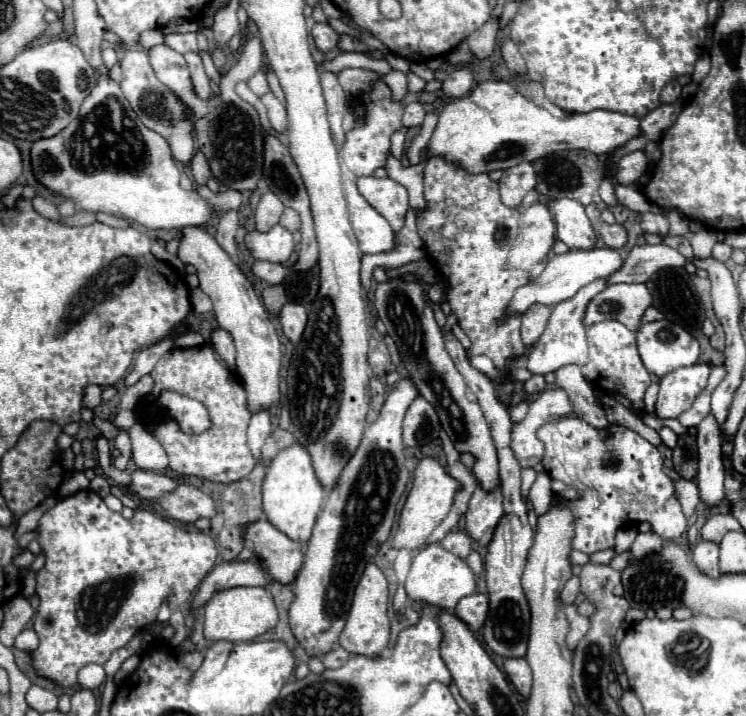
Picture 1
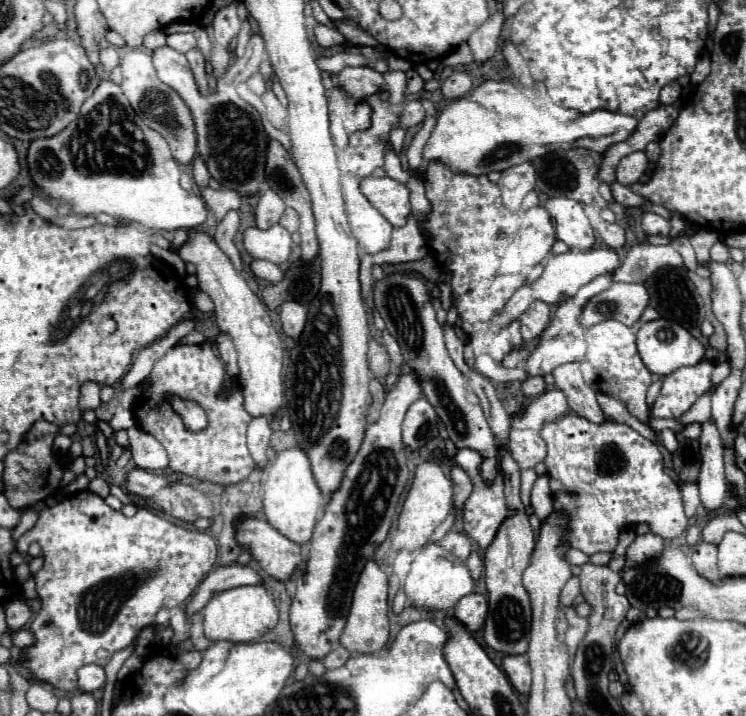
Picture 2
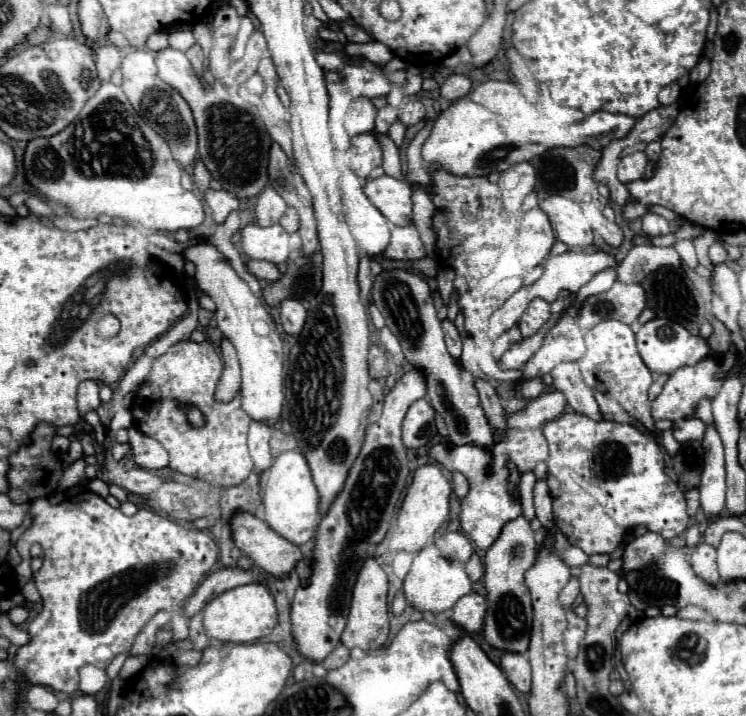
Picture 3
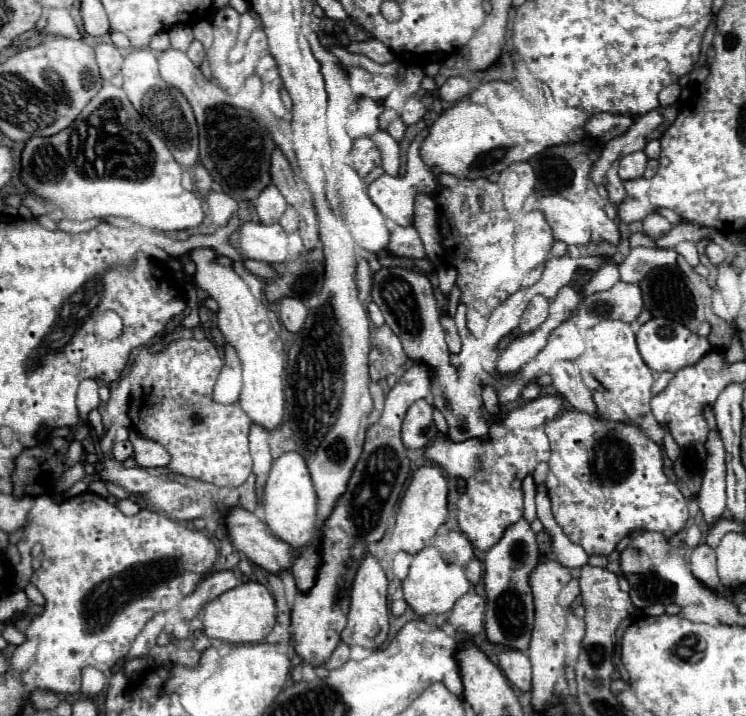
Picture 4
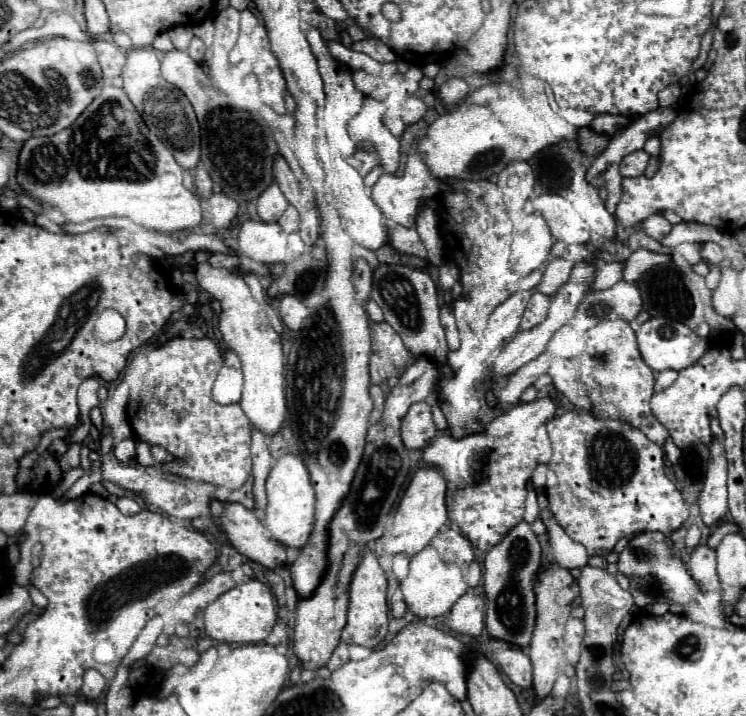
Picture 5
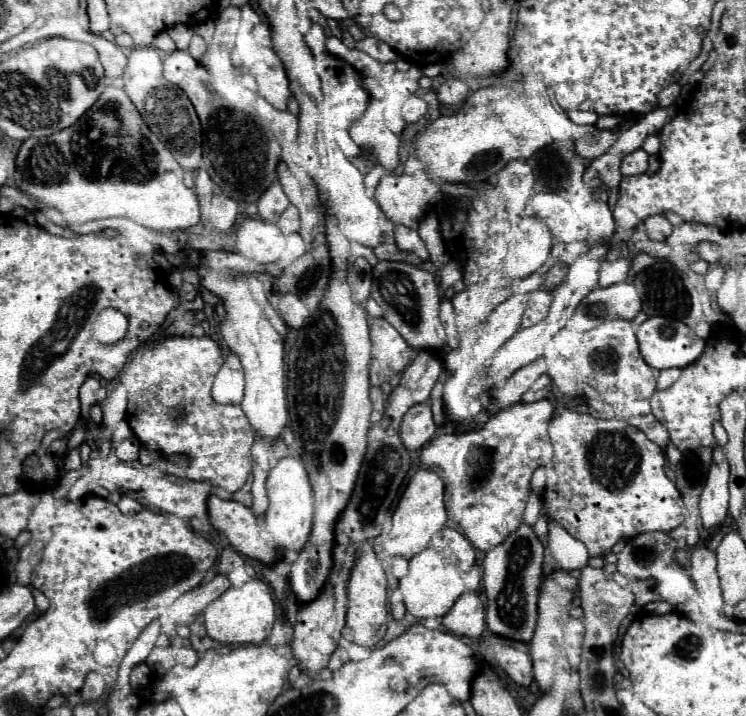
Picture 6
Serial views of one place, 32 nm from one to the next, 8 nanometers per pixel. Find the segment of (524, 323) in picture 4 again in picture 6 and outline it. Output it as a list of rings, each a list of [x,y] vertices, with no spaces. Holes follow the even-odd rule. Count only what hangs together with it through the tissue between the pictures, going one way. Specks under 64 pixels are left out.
[[[544,290],[530,292],[528,308],[526,308],[524,318],[522,318],[522,328],[530,328],[530,326],[538,324],[540,320],[544,320],[548,314],[548,308],[550,308],[550,300],[552,300],[550,292],[544,292]]]

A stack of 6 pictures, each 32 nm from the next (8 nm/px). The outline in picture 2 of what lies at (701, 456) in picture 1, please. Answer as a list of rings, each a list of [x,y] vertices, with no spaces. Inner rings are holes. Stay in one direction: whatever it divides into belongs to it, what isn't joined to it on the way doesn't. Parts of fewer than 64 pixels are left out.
[[[706,420],[700,424],[700,476],[698,476],[698,488],[700,488],[700,500],[706,510],[718,510],[724,504],[726,498],[726,476],[724,476],[724,444],[720,440],[720,434],[716,432],[714,420]]]

